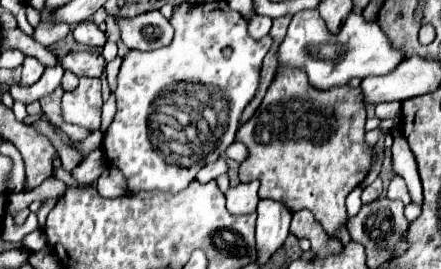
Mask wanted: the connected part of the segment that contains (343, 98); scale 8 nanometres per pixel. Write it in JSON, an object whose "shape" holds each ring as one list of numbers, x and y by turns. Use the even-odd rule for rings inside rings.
{"shape":[[280,67,276,81,268,87,268,93,254,115,238,129,236,139,242,141,248,149,246,161,240,165,240,181,250,183,252,179,260,181,260,199,276,199,282,201,290,211,308,209,314,213,316,221,324,227,328,235,334,235,338,229,344,227,348,219,346,211,346,197,348,193,364,181,374,149,370,149,364,141,364,123,366,123,366,109,362,103,362,93,352,87,332,87,330,91,318,91,310,87,306,73,294,67],[284,131,326,131,328,135,322,141,316,139,294,139]]}

